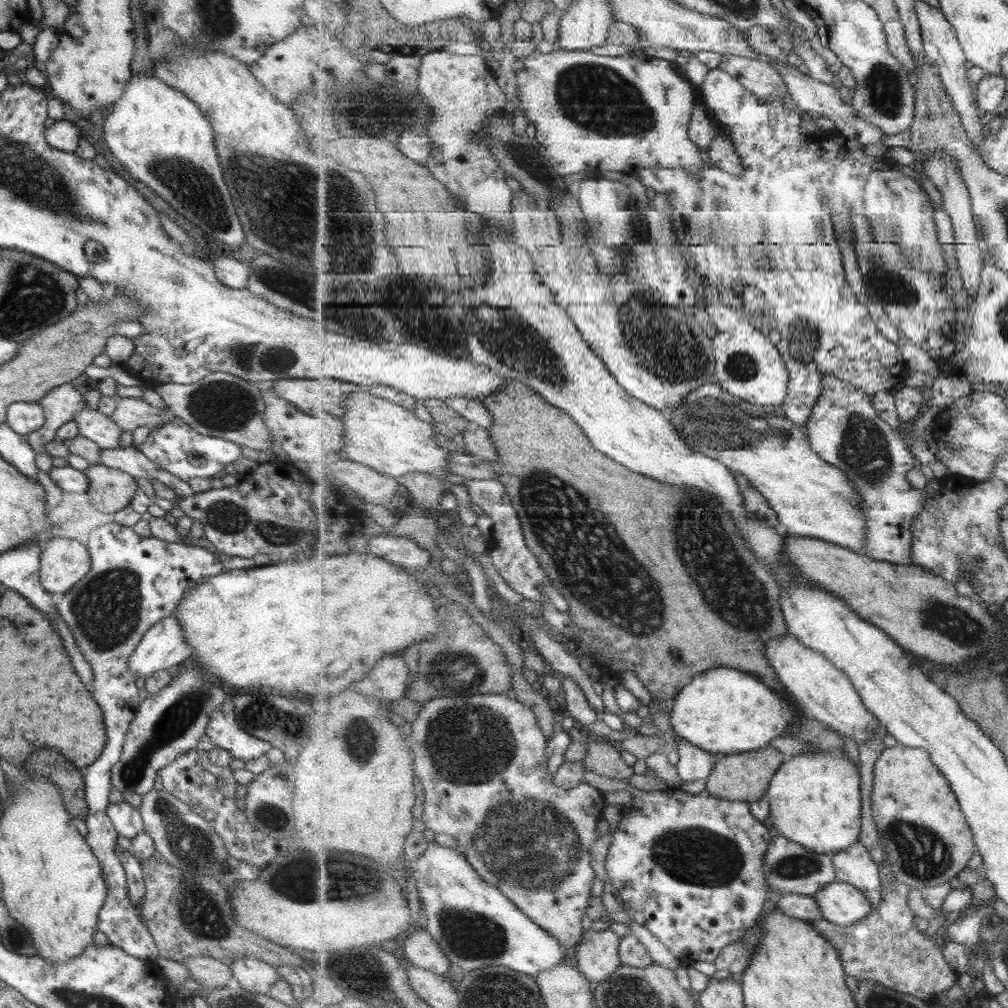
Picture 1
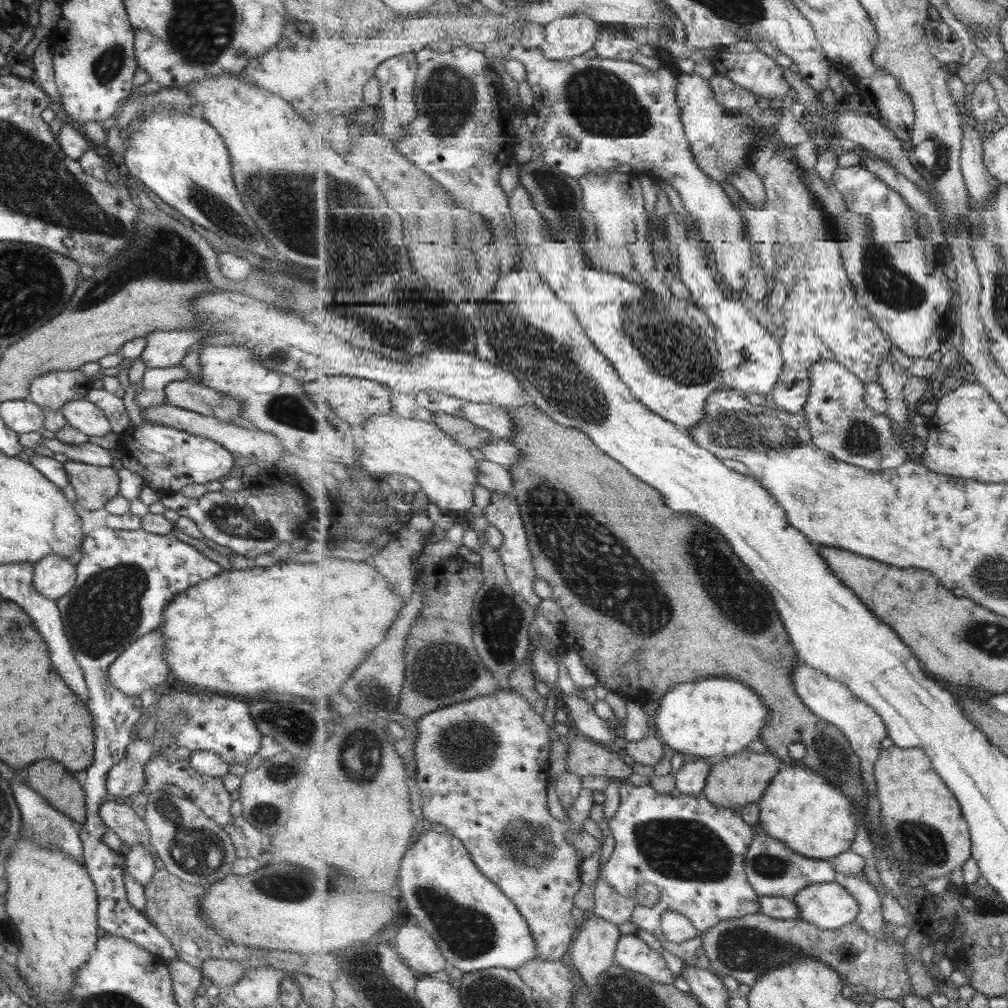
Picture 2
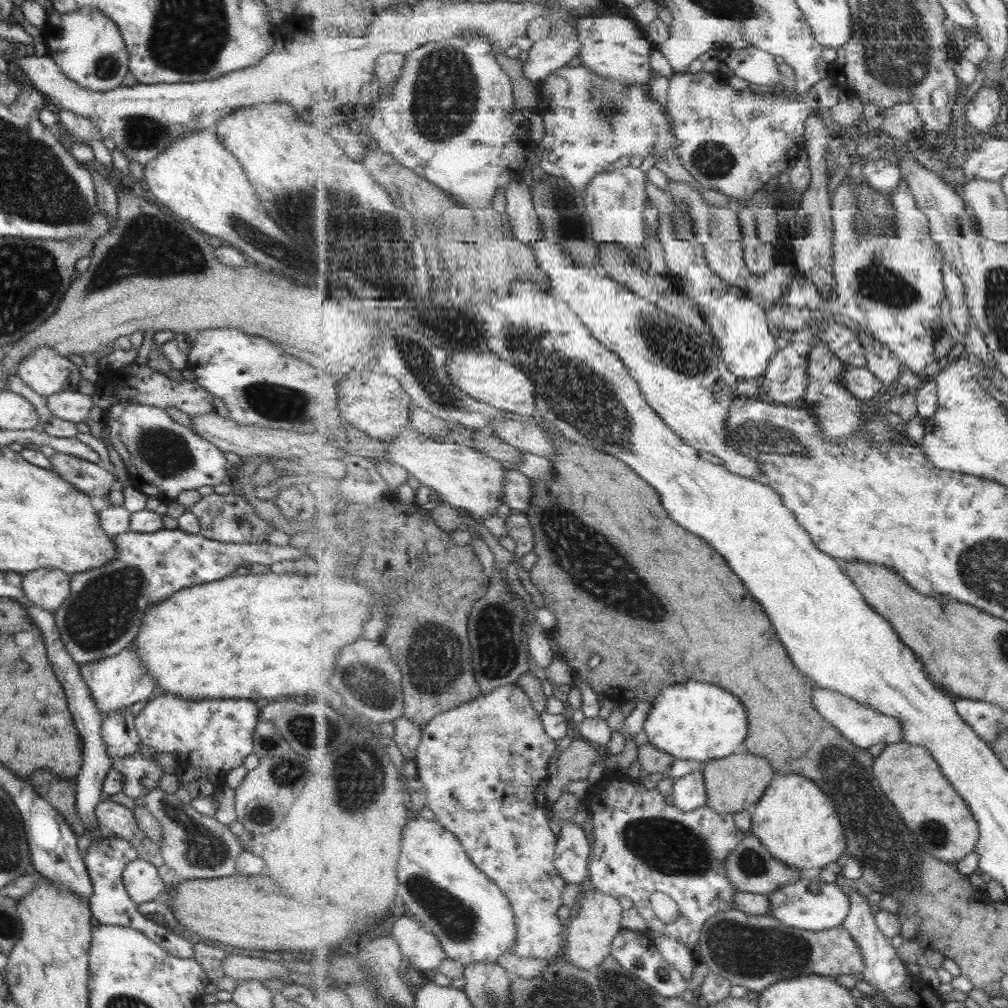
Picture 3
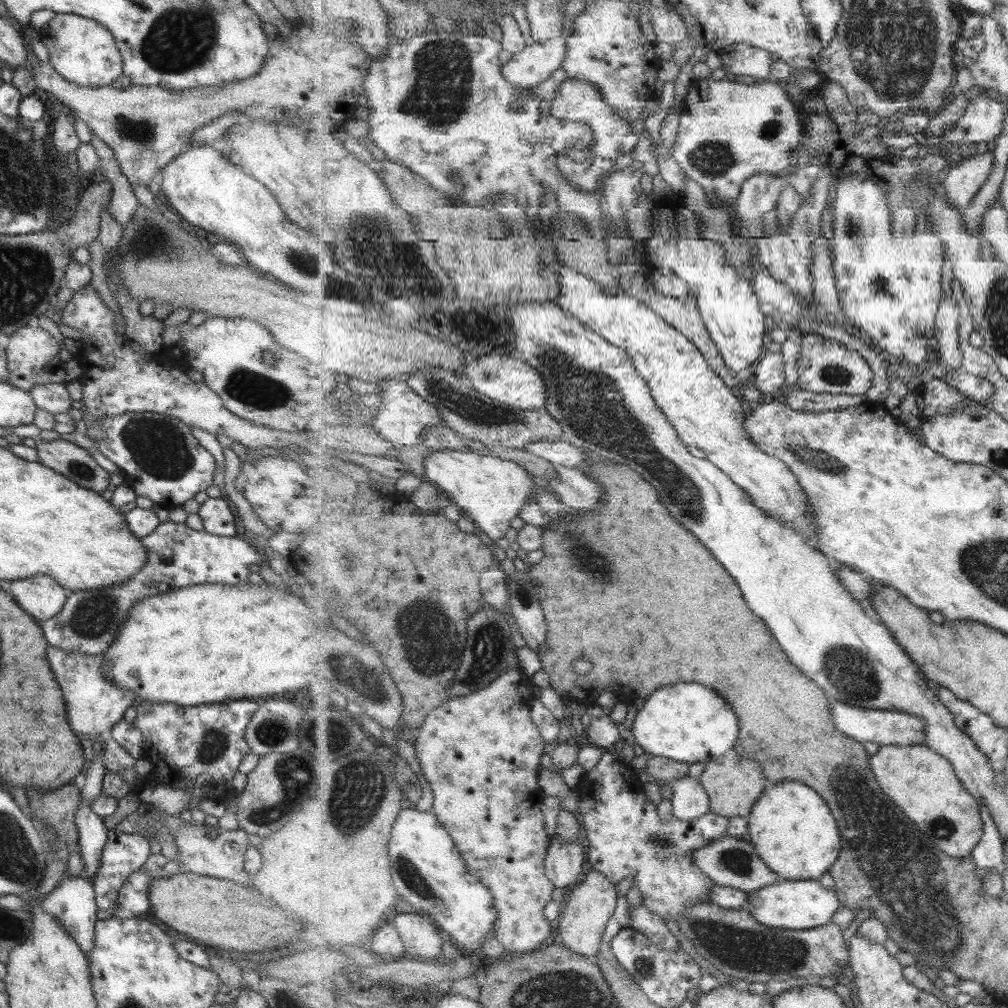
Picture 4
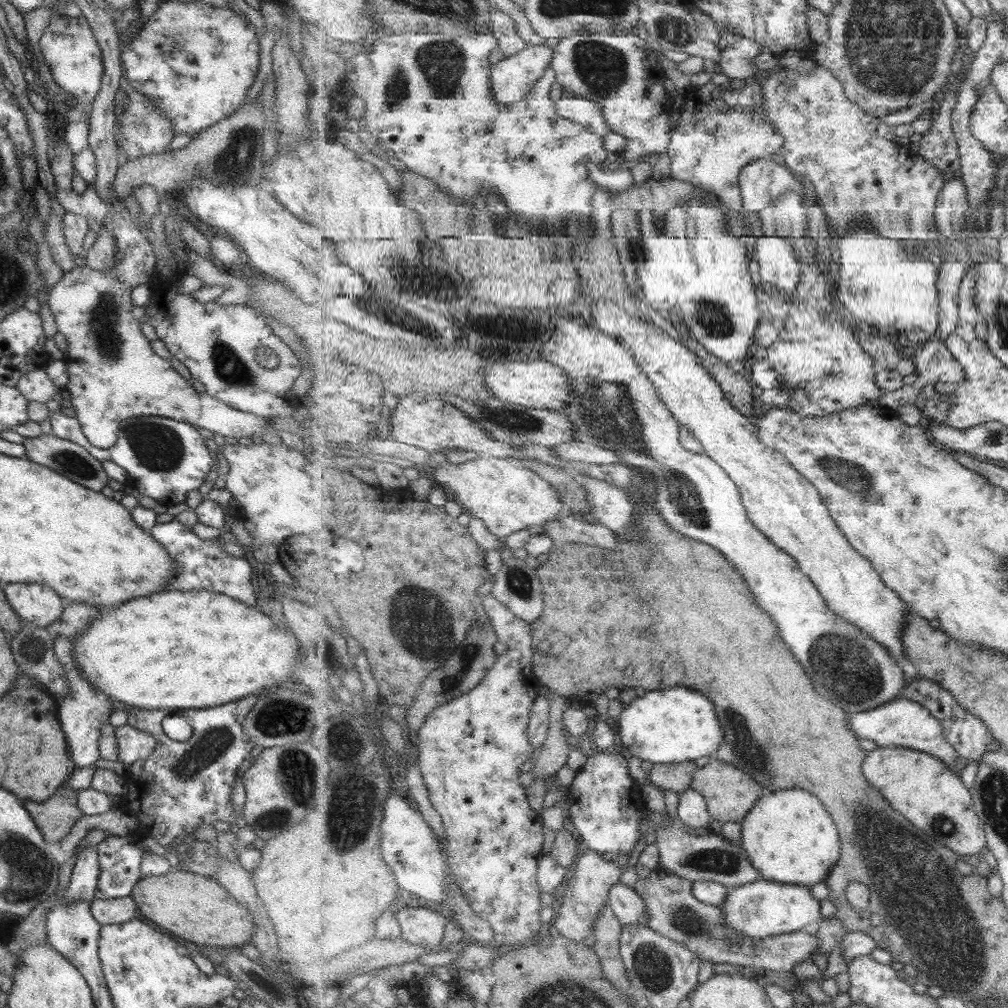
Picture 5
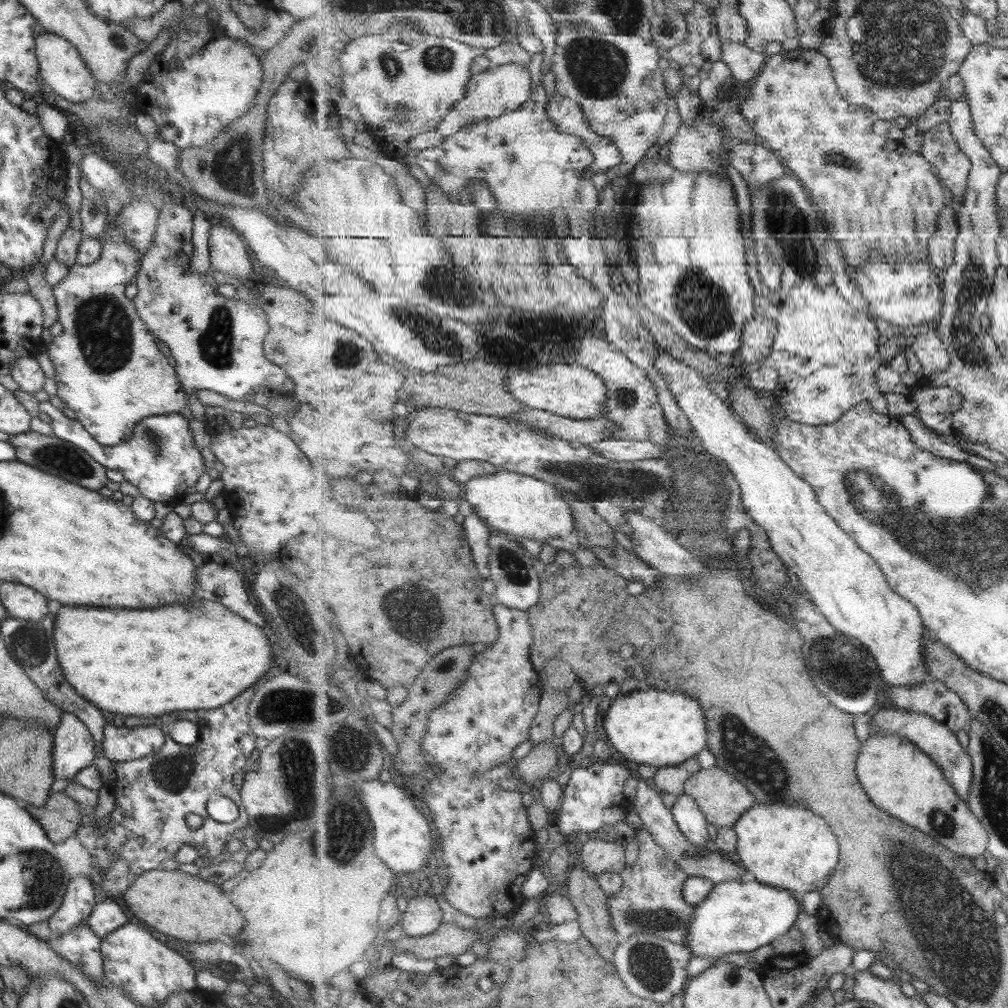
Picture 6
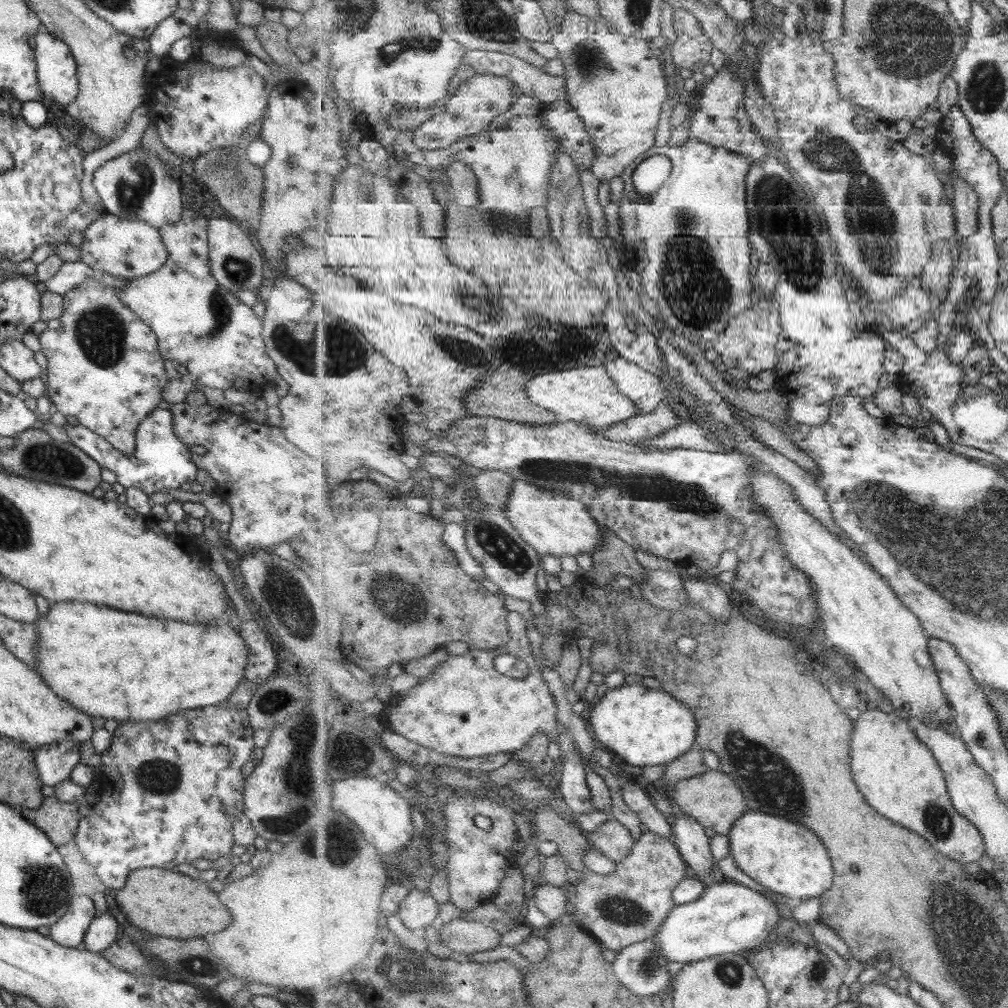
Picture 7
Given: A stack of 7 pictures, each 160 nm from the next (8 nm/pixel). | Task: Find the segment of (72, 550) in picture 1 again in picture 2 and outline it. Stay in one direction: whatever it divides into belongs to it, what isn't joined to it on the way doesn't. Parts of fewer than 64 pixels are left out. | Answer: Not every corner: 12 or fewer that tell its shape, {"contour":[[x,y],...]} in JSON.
{"contour":[[47,555],[31,565],[33,589],[58,602],[74,586],[75,560]]}

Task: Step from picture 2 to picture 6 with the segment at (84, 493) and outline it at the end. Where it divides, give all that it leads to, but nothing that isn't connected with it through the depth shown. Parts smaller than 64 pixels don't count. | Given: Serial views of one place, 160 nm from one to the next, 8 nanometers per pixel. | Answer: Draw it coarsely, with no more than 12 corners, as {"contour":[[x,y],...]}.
{"contour":[[33,431],[9,436],[15,461],[87,490],[107,484],[86,452]]}

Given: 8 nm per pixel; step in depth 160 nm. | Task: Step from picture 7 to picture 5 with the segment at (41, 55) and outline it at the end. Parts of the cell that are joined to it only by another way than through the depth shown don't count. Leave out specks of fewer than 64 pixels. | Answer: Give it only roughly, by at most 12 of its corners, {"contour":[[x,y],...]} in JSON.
{"contour":[[82,15],[51,18],[39,51],[59,88],[93,103],[103,78]]}

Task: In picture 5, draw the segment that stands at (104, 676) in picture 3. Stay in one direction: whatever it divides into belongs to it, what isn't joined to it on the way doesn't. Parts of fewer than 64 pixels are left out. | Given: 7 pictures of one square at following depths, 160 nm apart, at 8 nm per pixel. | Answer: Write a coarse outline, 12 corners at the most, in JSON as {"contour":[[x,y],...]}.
{"contour":[[53,636],[70,694],[56,702],[74,768],[99,759],[113,700],[82,679],[71,643]]}

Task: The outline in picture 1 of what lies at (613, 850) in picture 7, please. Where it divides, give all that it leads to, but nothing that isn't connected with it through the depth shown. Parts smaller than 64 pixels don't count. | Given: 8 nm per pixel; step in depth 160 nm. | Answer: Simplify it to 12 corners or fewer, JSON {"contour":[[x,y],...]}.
{"contour":[[609,928],[587,930],[576,964],[591,982],[623,968],[619,937]]}

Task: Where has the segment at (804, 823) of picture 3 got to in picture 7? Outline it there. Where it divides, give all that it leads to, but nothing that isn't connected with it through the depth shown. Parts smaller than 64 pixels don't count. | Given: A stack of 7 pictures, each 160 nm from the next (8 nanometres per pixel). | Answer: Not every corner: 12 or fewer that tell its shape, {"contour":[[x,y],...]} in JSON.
{"contour":[[749,810],[728,837],[752,880],[794,903],[834,885],[823,840]]}

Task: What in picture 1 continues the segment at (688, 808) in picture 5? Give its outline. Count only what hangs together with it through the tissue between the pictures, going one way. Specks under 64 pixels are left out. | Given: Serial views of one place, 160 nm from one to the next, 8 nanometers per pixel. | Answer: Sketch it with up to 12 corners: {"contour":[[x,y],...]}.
{"contour":[[673,731],[685,783],[706,780],[721,758]]}

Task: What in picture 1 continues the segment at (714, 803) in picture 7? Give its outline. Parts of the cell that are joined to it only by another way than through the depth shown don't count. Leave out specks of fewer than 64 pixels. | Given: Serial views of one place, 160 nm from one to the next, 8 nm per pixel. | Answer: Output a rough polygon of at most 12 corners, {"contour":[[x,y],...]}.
{"contour":[[783,752],[724,755],[706,779],[721,799],[767,797]]}

